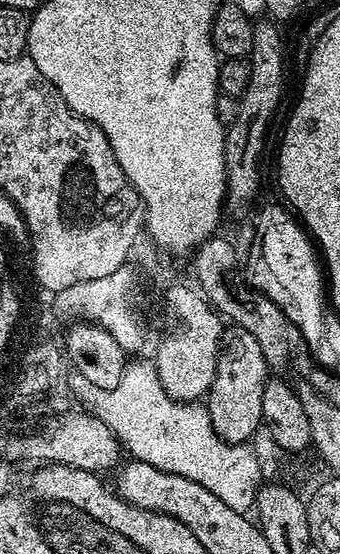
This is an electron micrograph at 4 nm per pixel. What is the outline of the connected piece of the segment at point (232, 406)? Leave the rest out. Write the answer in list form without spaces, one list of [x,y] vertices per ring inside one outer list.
[[[235,326],[223,329],[220,352],[217,354],[217,370],[211,391],[206,396],[206,407],[221,441],[226,444],[242,444],[251,441],[256,427],[262,424],[262,390],[270,378],[270,369],[262,346],[254,334]]]

